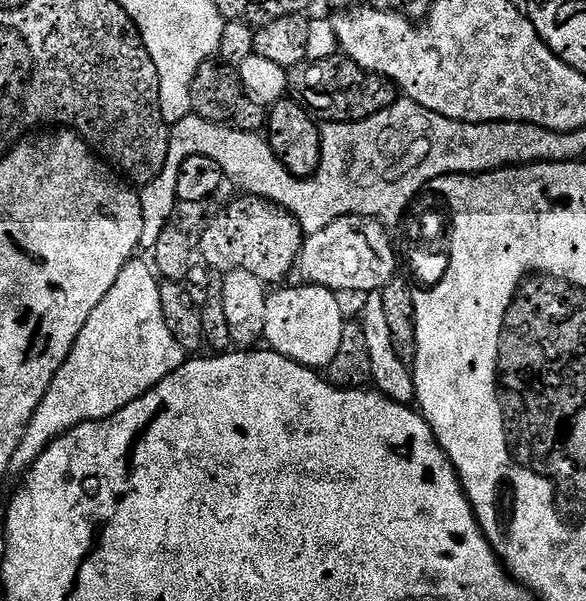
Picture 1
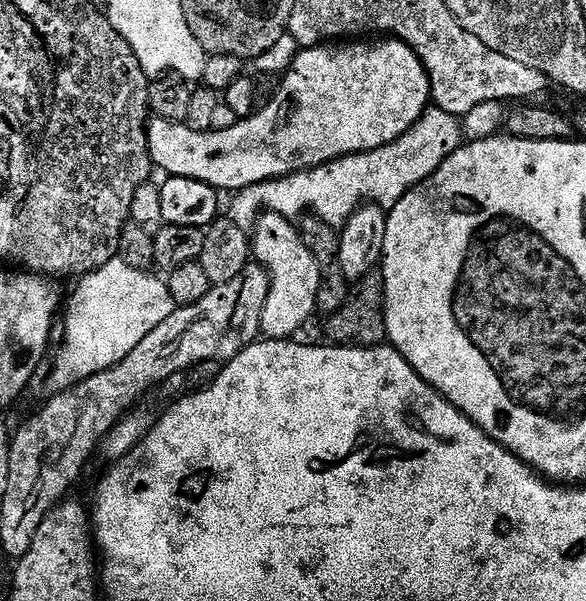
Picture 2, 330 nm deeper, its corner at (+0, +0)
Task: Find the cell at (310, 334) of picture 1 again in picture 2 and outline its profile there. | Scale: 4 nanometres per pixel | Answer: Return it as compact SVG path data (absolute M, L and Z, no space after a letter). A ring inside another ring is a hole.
M264 212L261 215L250 240L253 245L264 244L262 263L272 278L270 292L266 294L266 306L262 306L260 331L269 340L295 337L295 332L318 312L318 262L314 254L310 254L299 227L289 217L279 216L277 212Z

